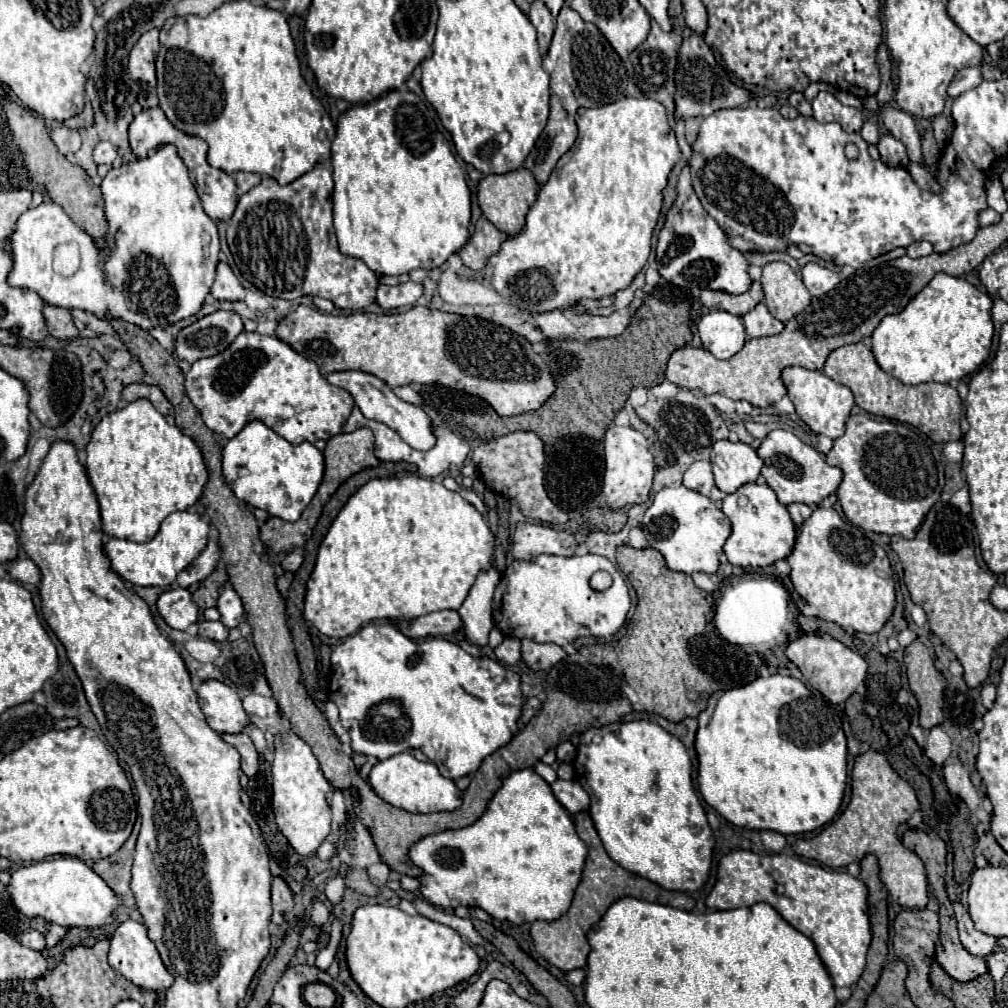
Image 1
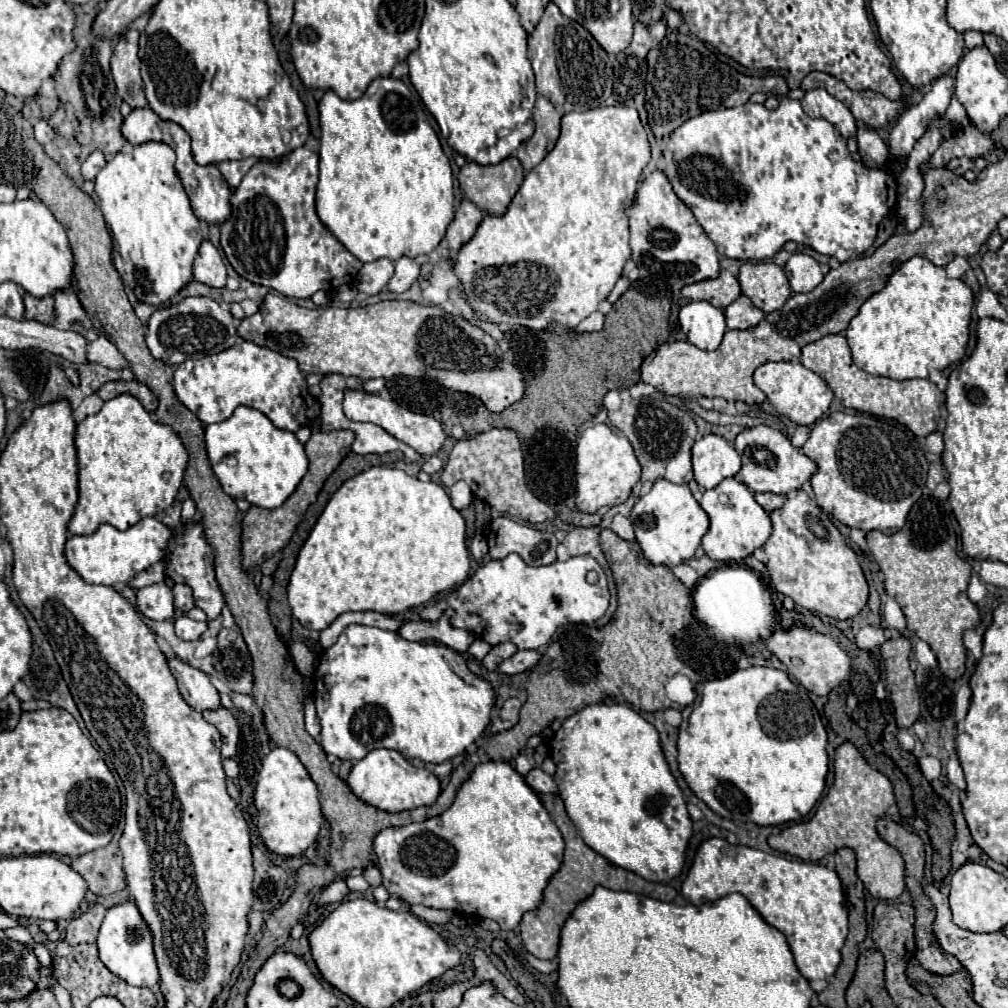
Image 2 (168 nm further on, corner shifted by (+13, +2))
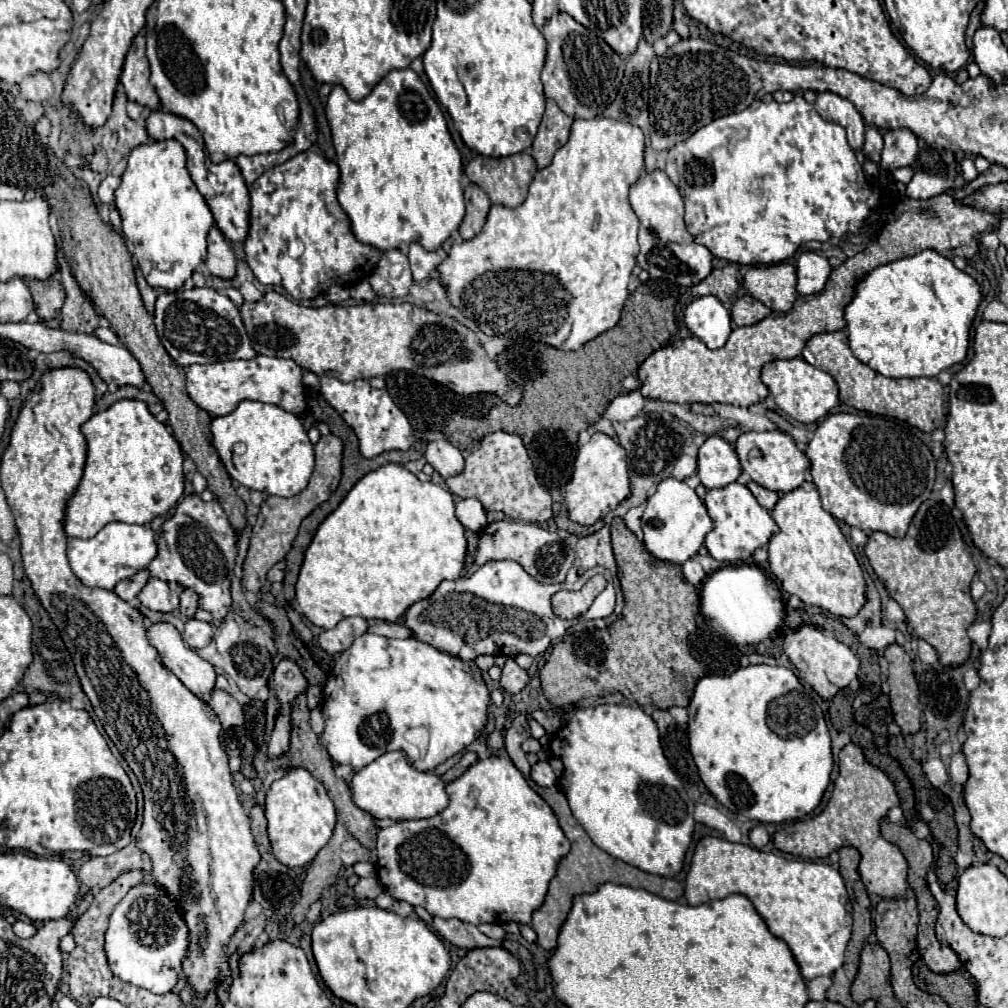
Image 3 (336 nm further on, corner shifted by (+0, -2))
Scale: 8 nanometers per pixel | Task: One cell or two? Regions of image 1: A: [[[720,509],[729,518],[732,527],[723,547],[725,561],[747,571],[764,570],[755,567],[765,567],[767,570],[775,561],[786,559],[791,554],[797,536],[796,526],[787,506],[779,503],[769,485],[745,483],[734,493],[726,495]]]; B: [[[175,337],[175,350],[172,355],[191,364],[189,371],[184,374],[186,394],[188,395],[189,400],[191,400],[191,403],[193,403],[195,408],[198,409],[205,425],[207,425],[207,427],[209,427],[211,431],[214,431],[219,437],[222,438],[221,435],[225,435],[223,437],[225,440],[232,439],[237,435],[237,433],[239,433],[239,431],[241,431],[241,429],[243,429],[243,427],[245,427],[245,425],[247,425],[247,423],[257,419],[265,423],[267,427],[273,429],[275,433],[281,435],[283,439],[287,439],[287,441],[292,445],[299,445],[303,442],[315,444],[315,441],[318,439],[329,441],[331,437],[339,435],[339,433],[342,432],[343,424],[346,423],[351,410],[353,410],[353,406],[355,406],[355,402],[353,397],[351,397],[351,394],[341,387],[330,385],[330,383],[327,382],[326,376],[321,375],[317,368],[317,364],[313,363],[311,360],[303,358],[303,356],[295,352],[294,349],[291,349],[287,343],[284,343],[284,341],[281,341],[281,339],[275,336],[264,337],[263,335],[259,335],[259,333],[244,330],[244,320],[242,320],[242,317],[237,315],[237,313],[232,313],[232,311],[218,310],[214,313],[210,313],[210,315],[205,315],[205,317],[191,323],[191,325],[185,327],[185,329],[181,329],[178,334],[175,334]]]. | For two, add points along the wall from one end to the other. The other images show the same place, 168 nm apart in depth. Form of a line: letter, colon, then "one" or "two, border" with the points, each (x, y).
A: one
B: two, border (244, 330), (223, 350), (214, 355), (198, 358), (191, 364)

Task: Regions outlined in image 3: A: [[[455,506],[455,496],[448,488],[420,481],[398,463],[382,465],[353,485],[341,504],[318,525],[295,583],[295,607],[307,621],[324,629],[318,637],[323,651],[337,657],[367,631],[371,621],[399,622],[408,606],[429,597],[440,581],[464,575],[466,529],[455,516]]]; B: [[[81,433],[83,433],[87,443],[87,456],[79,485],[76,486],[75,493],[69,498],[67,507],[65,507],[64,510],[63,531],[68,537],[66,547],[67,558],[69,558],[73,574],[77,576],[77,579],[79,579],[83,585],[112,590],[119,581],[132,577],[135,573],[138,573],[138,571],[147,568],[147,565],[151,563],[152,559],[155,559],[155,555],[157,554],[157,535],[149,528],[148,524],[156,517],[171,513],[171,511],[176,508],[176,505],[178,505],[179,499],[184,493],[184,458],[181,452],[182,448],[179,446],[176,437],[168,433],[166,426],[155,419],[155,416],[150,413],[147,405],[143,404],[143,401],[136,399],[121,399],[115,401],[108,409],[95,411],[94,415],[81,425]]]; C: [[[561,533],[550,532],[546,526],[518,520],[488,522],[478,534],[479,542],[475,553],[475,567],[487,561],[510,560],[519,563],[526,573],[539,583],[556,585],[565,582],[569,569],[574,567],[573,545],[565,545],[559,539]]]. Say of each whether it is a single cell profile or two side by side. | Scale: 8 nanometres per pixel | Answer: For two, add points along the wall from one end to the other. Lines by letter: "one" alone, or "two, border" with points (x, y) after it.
A: two, border (368, 623), (362, 616), (351, 615), (342, 618), (332, 627), (324, 629)
B: two, border (147, 524), (114, 521), (105, 524), (88, 538), (77, 536), (68, 538)
C: one

